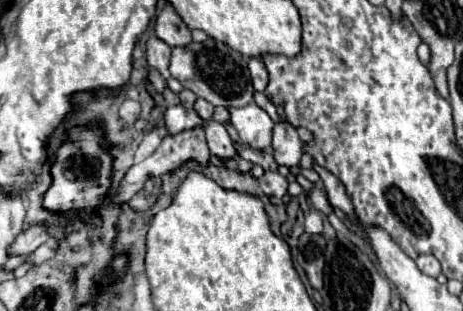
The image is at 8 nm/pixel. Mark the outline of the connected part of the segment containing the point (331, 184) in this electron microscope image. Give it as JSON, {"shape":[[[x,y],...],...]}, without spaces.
{"shape":[[[313,163],[313,169],[319,173],[319,177],[321,177],[323,185],[325,185],[329,203],[331,203],[333,207],[345,211],[349,217],[355,217],[355,215],[353,215],[353,205],[351,205],[351,201],[349,201],[349,197],[347,197],[347,193],[345,193],[343,183],[341,183],[333,173],[329,173],[325,167],[321,167],[321,165],[317,165],[317,163]]]}

